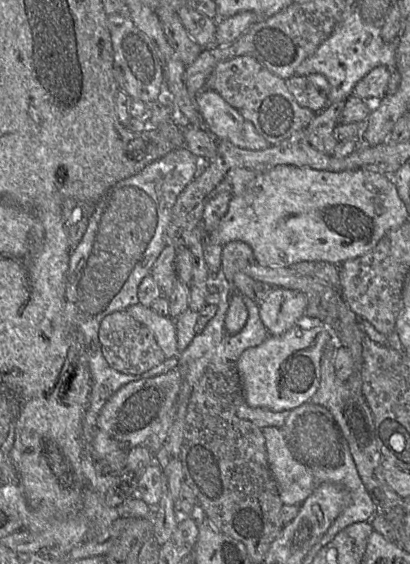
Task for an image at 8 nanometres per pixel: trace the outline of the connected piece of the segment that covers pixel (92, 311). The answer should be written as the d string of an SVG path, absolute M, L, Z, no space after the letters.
M181 147L150 163L138 174L116 183L95 205L84 236L71 252L65 290L65 311L69 325L83 339L91 370L91 392L83 420L87 442L93 442L100 410L122 386L143 378L165 374L178 366L179 359L173 357L140 375L120 373L111 368L104 358L98 333L105 316L117 311L126 311L130 306L139 304L138 287L150 274L152 266L167 245L167 230L171 223L172 208L180 193L199 174L199 166L199 159L187 148Z

